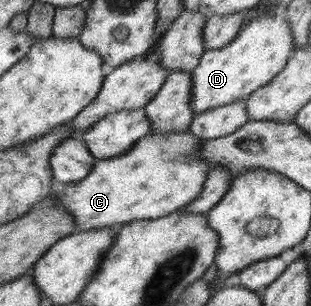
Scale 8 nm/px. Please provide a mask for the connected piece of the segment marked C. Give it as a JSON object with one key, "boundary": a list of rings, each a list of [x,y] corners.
{"boundary":[[[187,132],[151,133],[140,138],[131,150],[115,158],[97,159],[89,176],[58,192],[54,200],[62,204],[74,218],[75,231],[94,228],[120,227],[137,220],[149,220],[167,216],[189,204],[202,190],[211,165],[201,157],[203,138]]]}

